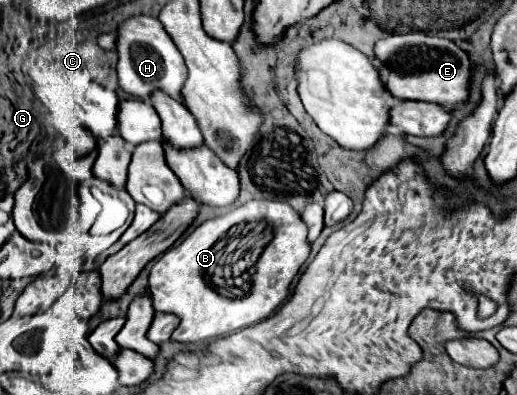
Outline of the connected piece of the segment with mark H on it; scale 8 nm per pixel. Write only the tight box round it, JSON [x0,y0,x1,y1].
[118,16,188,104]

